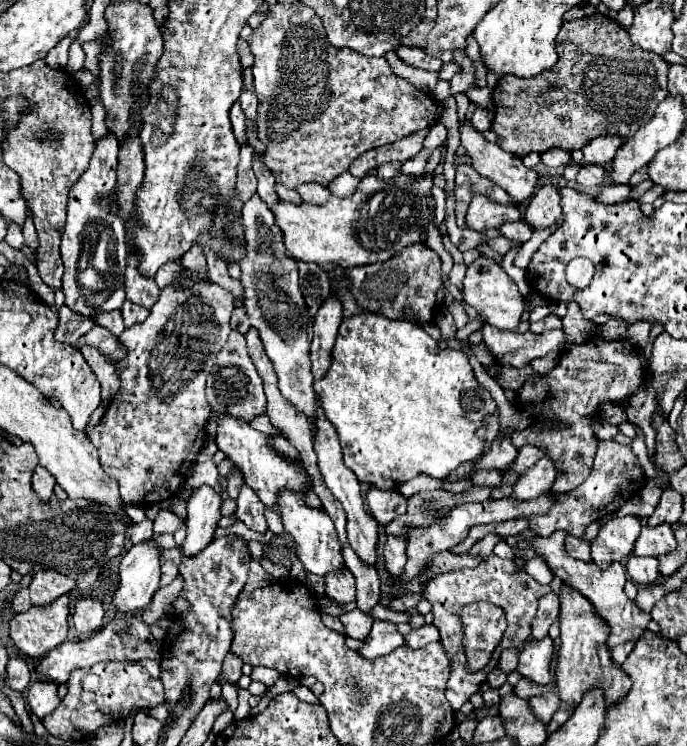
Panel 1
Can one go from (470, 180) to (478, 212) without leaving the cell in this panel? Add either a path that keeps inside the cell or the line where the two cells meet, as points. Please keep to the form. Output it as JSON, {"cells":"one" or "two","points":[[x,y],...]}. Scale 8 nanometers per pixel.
{"cells":"two","points":[[467,229],[466,214],[468,213],[470,202],[476,194],[486,195],[486,198],[498,204],[520,208]]}

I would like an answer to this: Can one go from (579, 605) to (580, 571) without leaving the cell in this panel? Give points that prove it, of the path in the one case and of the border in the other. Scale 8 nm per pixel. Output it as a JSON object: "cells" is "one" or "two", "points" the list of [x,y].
{"cells":"two","points":[[565,583],[586,596],[595,608],[595,611],[609,623],[609,645],[611,649]]}

